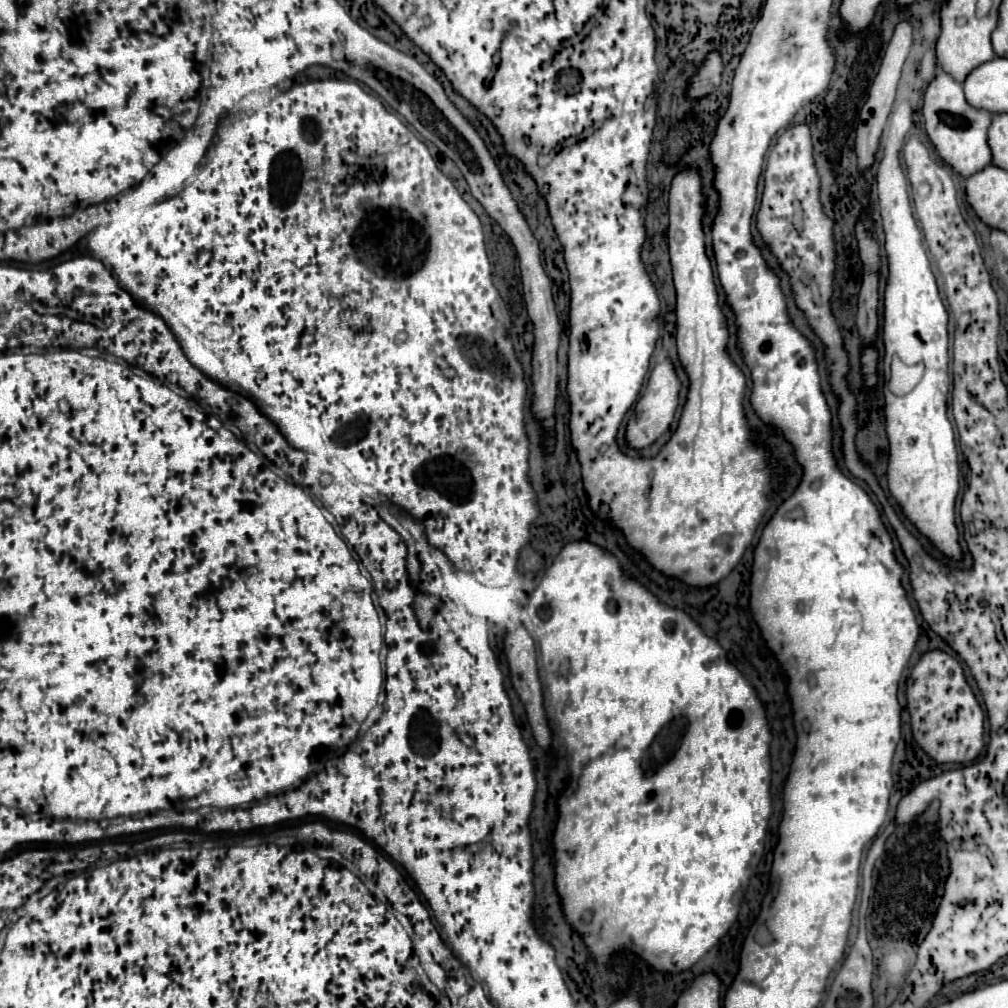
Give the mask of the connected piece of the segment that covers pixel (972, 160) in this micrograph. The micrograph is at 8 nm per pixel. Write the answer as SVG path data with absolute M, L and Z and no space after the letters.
M938 73L926 93L924 93L924 105L922 105L924 125L930 141L934 143L940 157L960 175L970 177L974 171L982 171L982 167L990 165L992 153L988 147L988 127L992 123L992 115L986 109L976 109L966 103L962 85L954 81L946 73Z

